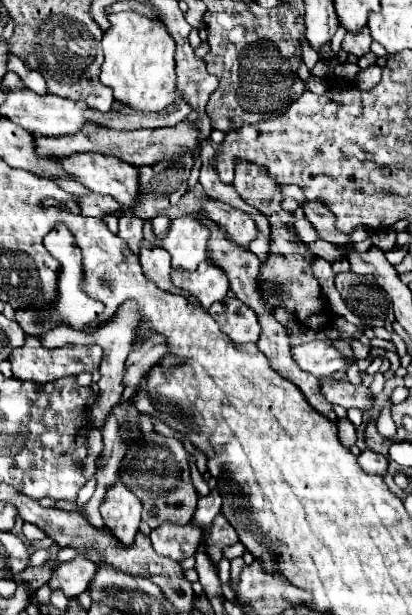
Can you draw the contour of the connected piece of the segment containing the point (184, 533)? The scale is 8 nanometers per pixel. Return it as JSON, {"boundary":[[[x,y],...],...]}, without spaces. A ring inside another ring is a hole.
{"boundary":[[[164,523],[150,533],[150,541],[156,553],[180,561],[192,557],[198,551],[202,541],[202,529],[194,525],[176,527],[172,523]]]}

